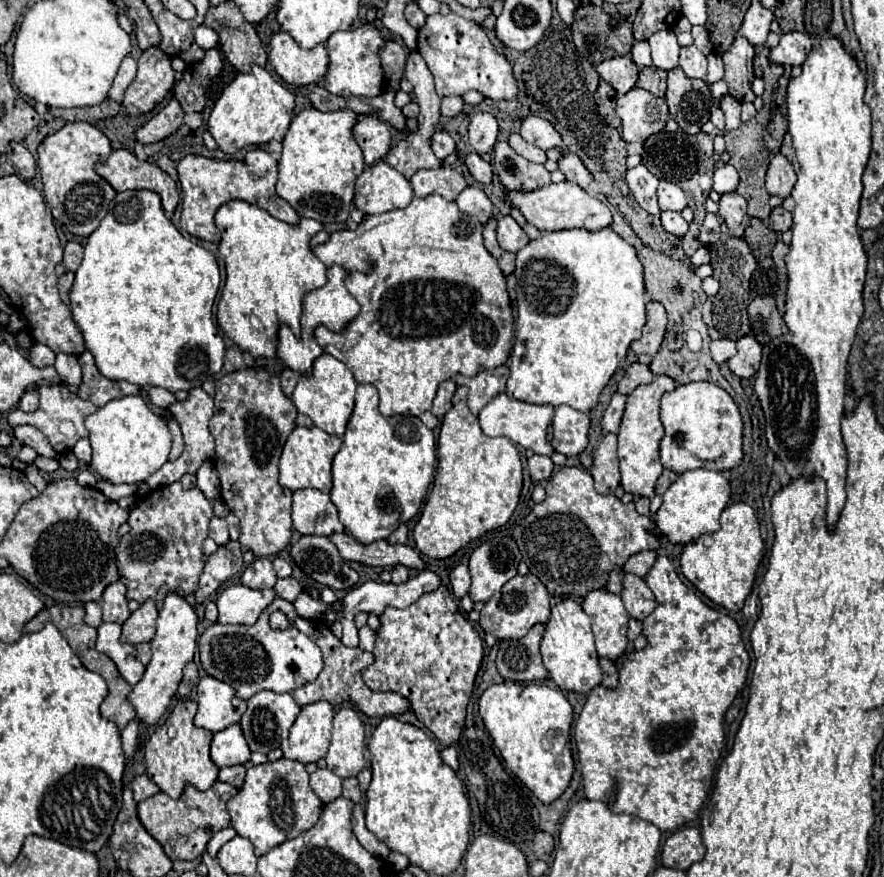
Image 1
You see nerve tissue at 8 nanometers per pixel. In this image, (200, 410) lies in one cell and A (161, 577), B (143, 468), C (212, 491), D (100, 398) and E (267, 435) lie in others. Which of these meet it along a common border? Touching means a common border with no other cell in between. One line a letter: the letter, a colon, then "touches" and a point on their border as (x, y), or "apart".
A: touches (167, 485)
B: touches (155, 471)
C: touches (201, 465)
D: apart
E: touches (210, 430)

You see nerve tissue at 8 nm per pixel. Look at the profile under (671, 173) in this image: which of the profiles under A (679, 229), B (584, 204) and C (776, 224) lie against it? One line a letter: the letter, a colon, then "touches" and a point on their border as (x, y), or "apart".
A: touches (686, 231)
B: apart
C: apart

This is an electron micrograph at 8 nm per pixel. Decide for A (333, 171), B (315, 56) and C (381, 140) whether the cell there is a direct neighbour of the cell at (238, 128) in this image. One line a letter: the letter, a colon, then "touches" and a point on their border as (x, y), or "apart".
A: touches (288, 127)
B: touches (277, 77)
C: apart

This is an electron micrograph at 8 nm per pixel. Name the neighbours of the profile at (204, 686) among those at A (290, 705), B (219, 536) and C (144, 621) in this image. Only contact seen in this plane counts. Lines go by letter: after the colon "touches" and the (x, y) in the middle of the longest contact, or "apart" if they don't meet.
A: touches (244, 711)
B: apart
C: apart

